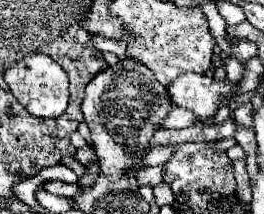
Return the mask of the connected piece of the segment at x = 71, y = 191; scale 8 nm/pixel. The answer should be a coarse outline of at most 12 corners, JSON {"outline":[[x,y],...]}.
{"outline":[[59,180],[45,182],[45,190],[57,196],[79,194],[79,184],[65,184]]}

